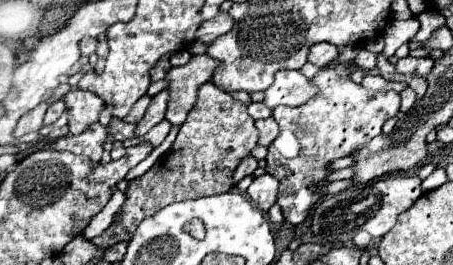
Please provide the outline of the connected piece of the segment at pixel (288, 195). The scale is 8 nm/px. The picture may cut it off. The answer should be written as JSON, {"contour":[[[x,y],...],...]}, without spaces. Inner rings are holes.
{"contour":[[[331,63],[327,67],[323,67],[323,91],[319,91],[319,95],[315,95],[315,99],[307,101],[305,105],[299,105],[295,109],[291,107],[275,107],[273,109],[273,117],[279,125],[279,137],[269,145],[269,155],[267,155],[267,167],[265,171],[269,175],[273,175],[279,181],[279,197],[277,203],[283,211],[283,217],[287,223],[291,225],[299,225],[307,219],[311,207],[315,203],[319,203],[317,199],[321,199],[321,195],[315,193],[315,187],[325,187],[327,185],[327,175],[331,175],[331,163],[335,159],[347,157],[349,153],[361,149],[363,145],[367,145],[373,137],[381,135],[381,127],[387,119],[395,117],[399,113],[399,93],[373,93],[367,91],[365,87],[353,83],[349,79],[349,69],[345,67],[345,63]]]}

